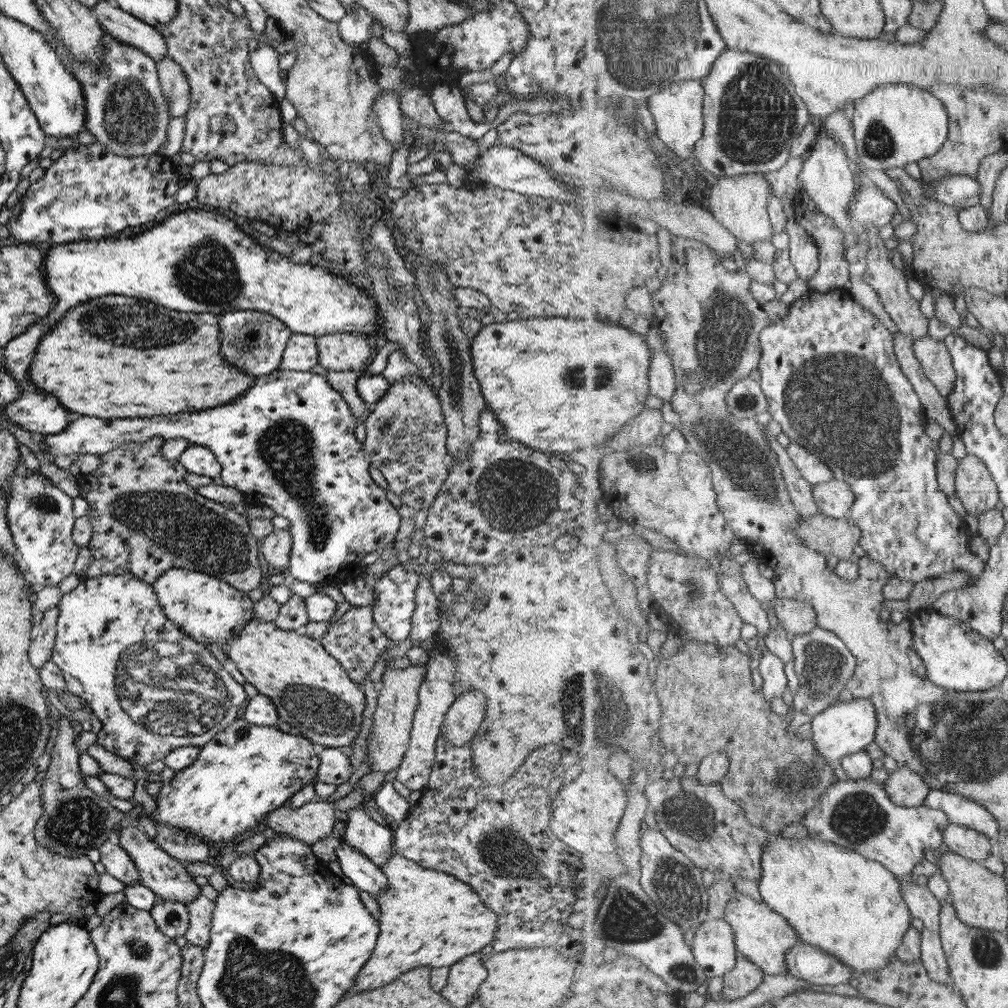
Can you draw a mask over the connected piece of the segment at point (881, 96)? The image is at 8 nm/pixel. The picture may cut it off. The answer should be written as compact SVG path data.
M908 83L881 85L867 96L860 98L855 102L852 120L858 151L857 159L862 166L871 170L885 172L890 168L907 166L912 162L918 164L925 158L937 155L937 152L940 152L941 148L952 139L952 131L949 127L951 121L944 102L927 88Z

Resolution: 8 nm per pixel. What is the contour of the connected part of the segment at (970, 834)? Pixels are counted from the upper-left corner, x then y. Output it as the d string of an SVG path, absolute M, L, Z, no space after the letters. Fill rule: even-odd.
M953 822L948 825L944 832L946 850L980 862L985 862L993 850L989 839L986 834L978 830Z

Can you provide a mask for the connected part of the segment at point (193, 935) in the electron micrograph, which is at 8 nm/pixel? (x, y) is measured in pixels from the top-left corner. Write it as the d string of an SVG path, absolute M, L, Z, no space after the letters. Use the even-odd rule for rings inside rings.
M207 883L198 888L196 897L193 897L186 905L188 925L183 934L186 942L201 947L202 950L208 945L211 913L214 900L218 892Z

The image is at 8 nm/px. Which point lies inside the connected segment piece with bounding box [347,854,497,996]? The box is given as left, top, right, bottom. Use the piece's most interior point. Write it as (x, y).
(429, 918)

